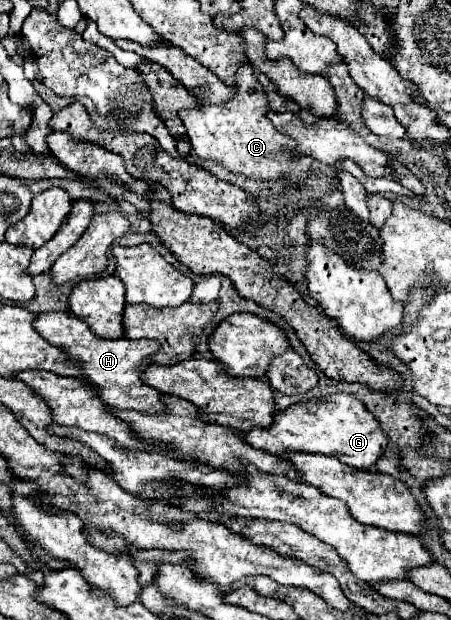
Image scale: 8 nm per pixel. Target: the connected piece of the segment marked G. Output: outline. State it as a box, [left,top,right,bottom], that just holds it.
[243,393,389,469]

